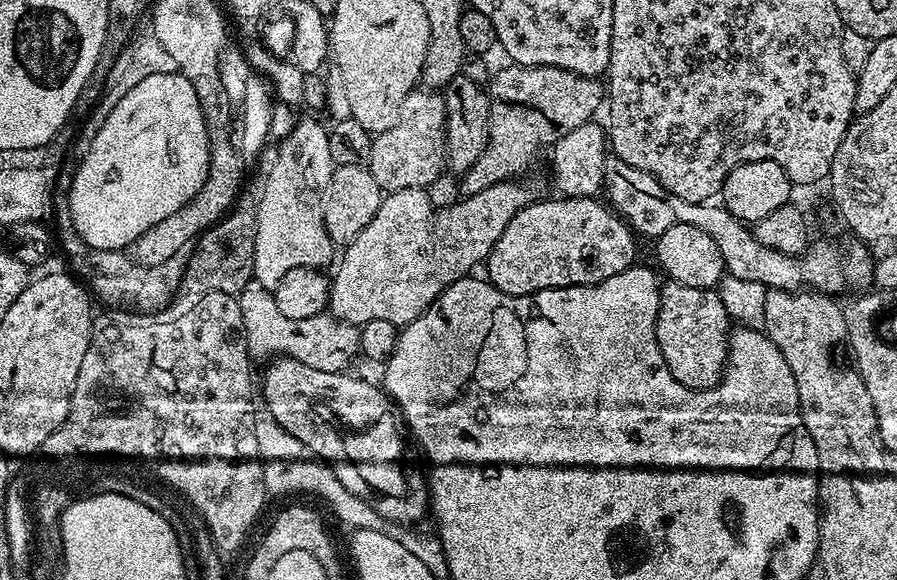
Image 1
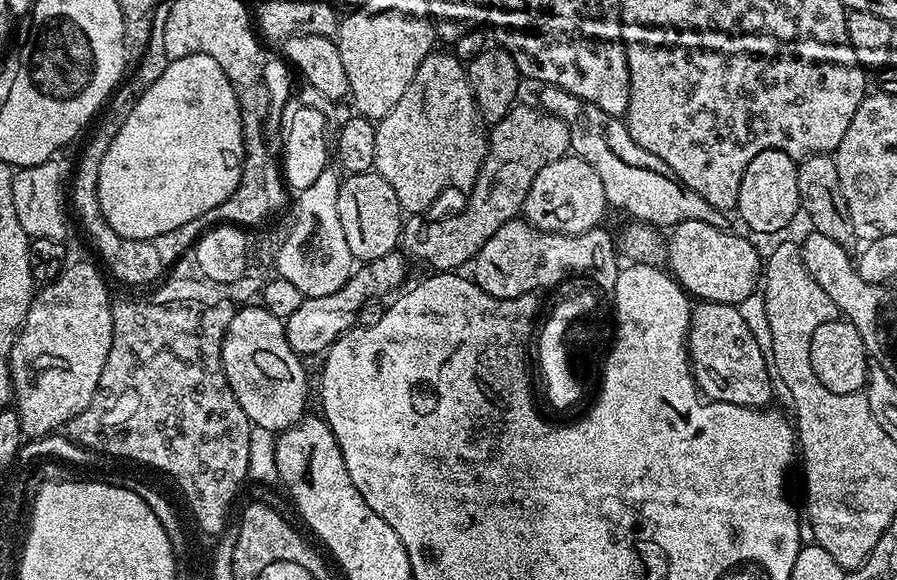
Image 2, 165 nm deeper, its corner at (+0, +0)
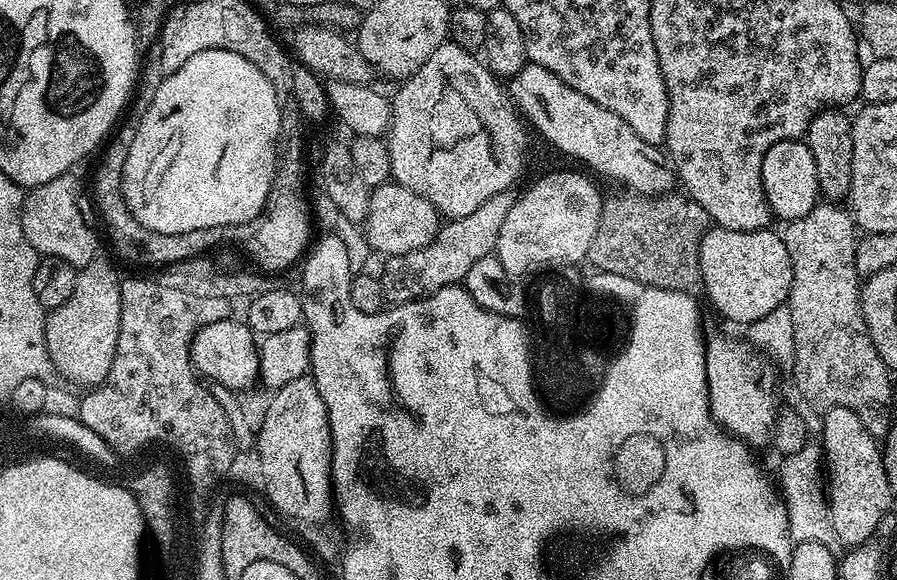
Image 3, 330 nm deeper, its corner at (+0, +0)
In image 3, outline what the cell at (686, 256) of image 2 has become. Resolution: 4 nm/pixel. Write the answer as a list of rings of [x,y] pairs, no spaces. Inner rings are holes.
[[[715,226],[709,227],[700,240],[698,262],[700,263],[700,282],[703,295],[708,295],[710,303],[716,307],[720,316],[733,320],[736,324],[747,326],[758,322],[760,318],[786,304],[792,285],[792,267],[786,242],[779,231],[772,232],[771,227],[759,228],[757,232],[746,230],[726,230]]]

